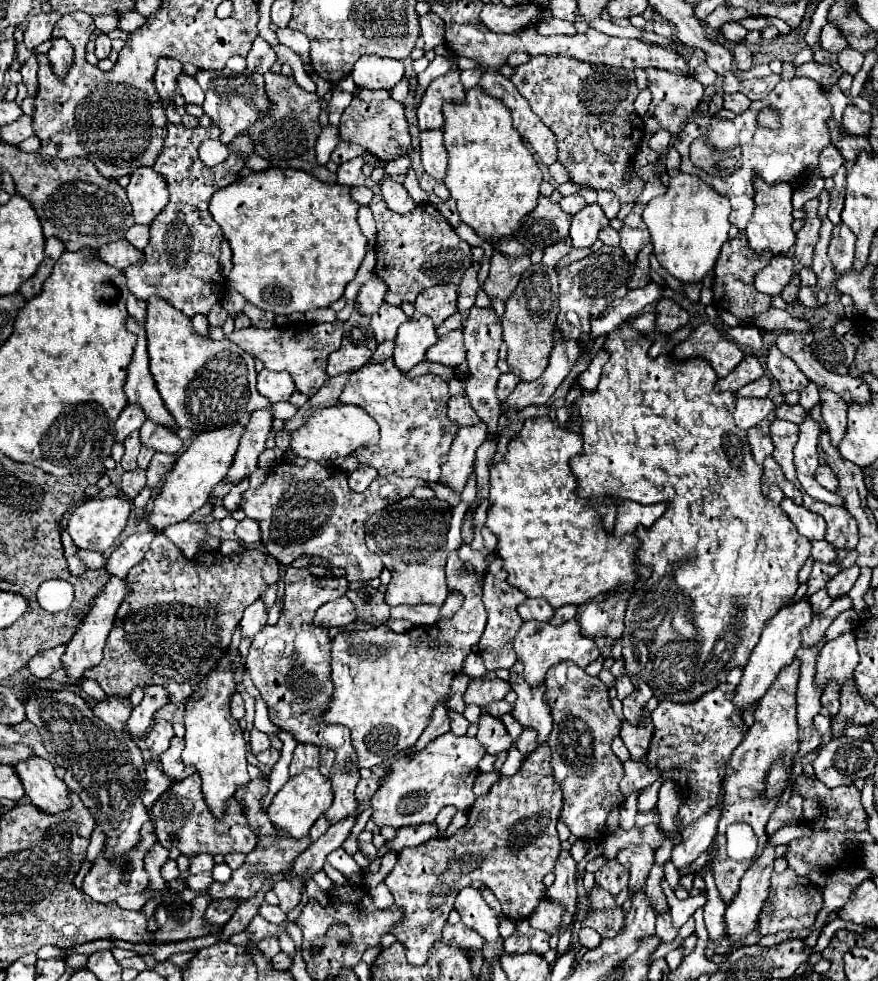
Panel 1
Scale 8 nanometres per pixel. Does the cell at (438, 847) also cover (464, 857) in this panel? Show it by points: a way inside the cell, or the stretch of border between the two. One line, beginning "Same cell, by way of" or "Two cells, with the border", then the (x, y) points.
Same cell, by way of (458, 857)

